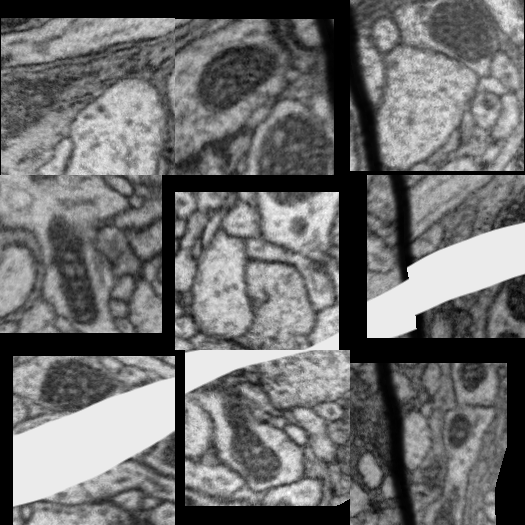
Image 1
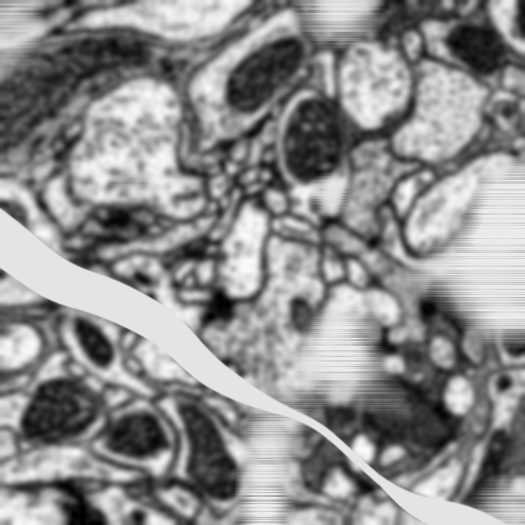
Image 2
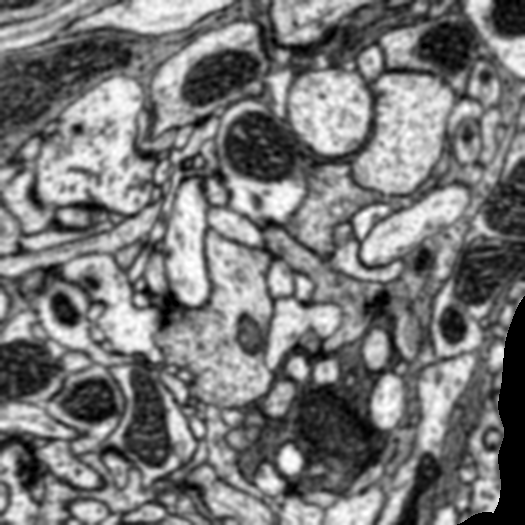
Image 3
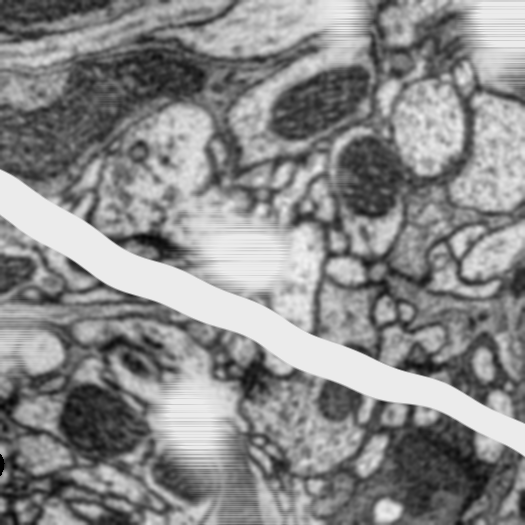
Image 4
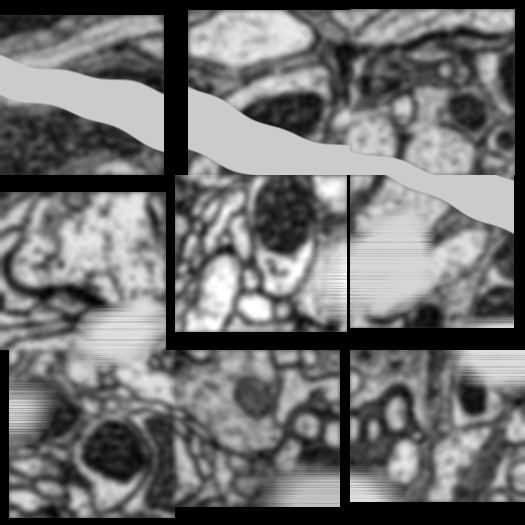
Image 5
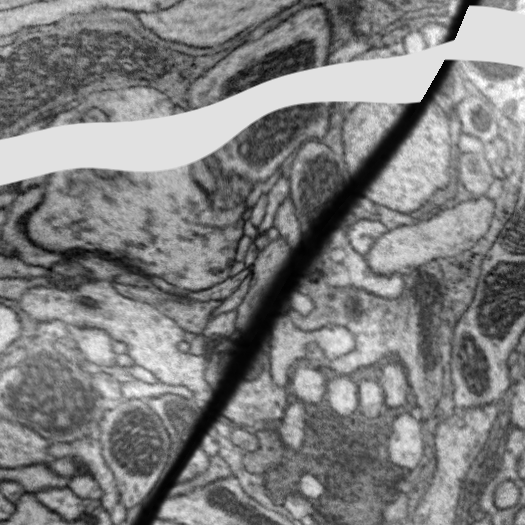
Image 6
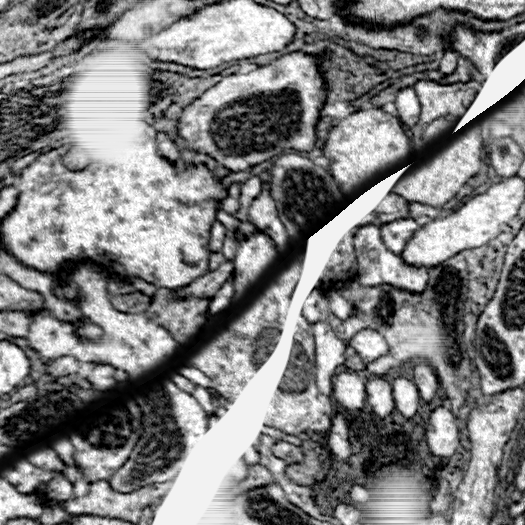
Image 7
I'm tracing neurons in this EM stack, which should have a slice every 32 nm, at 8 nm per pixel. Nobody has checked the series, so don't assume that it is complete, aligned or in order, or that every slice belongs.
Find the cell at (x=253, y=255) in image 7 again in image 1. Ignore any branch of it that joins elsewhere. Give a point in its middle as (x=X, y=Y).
(x=221, y=309)

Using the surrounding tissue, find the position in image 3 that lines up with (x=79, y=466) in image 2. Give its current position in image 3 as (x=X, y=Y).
(x=37, y=423)

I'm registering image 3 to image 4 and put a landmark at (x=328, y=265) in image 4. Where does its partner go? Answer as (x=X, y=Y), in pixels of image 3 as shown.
(x=211, y=216)

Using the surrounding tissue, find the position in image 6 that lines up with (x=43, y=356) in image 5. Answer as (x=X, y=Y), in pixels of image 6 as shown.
(x=48, y=328)

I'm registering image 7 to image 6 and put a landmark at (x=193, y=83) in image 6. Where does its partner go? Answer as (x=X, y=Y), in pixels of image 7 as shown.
(x=181, y=110)

